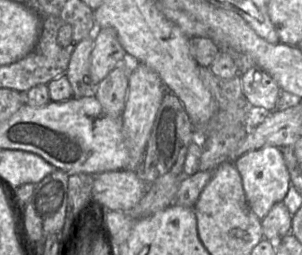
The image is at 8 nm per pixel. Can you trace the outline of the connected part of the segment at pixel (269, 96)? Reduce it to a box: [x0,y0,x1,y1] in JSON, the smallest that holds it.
[239,66,281,111]

